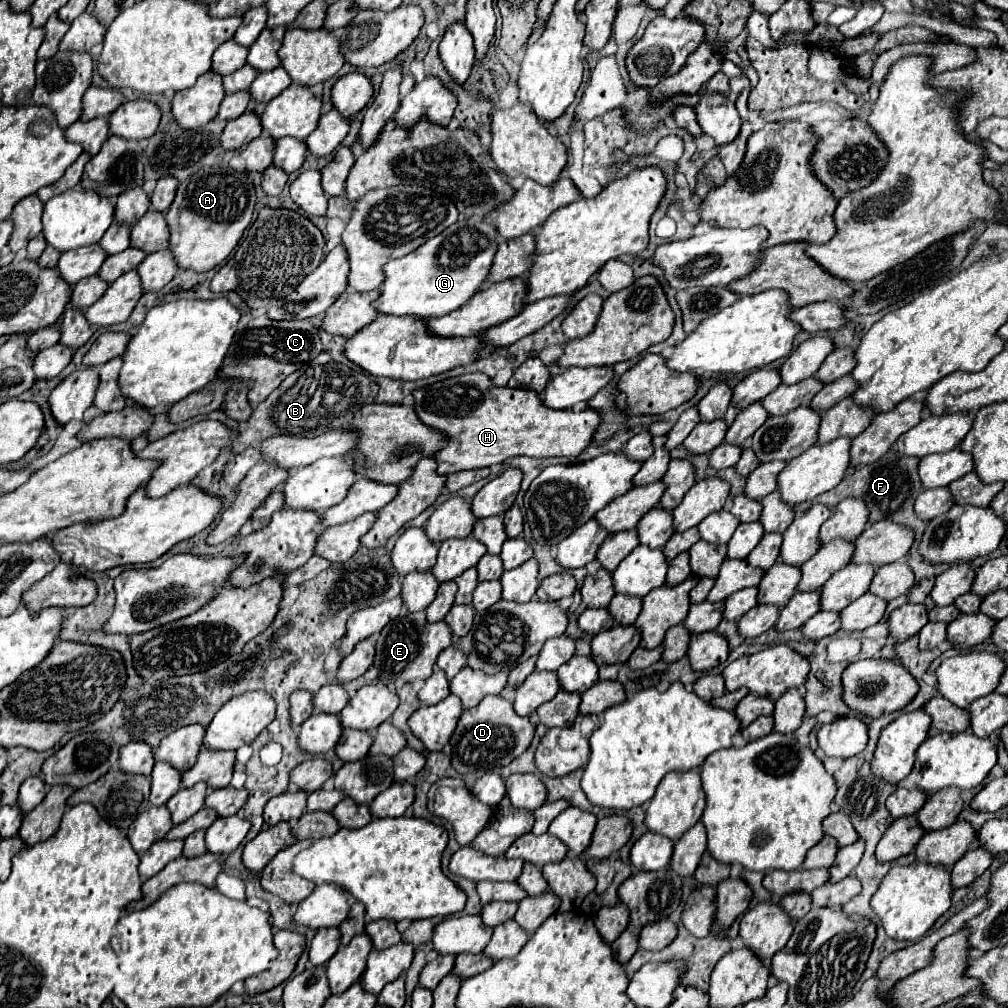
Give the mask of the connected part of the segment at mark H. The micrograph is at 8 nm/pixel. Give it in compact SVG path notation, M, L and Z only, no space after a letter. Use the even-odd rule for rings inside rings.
M483 373L437 381L417 389L413 397L419 419L449 437L449 445L435 455L439 473L443 475L463 469L491 467L513 455L575 459L585 447L591 445L591 439L601 423L601 413L597 409L551 409L543 403L537 391L497 387L493 385L493 379Z

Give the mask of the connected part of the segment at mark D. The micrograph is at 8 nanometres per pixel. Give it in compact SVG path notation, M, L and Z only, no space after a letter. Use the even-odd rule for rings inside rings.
M487 695L481 703L469 711L463 711L453 735L451 735L451 765L459 775L467 773L491 773L517 759L531 743L535 725L529 717L519 717L513 711L513 703L499 695Z

